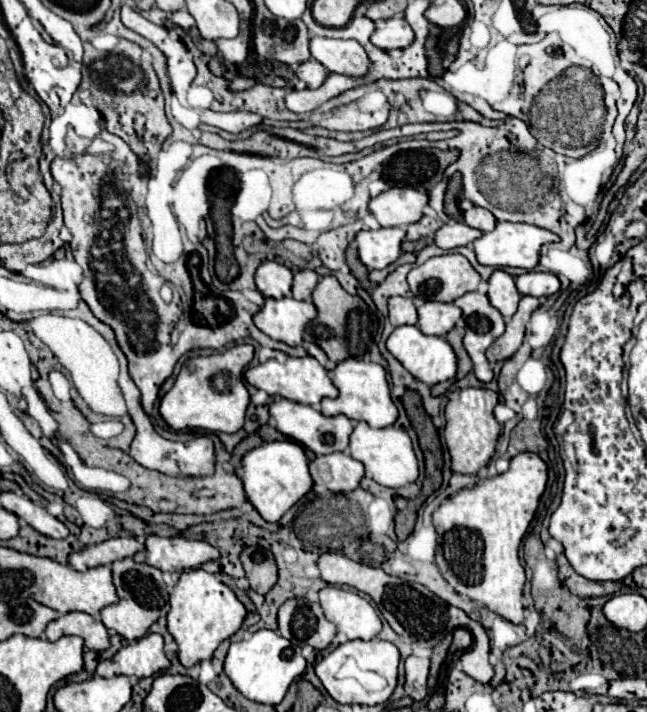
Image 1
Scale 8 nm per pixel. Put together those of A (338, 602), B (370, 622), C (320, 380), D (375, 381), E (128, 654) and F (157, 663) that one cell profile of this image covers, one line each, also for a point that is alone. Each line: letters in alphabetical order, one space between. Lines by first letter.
A B
C
D
E F

